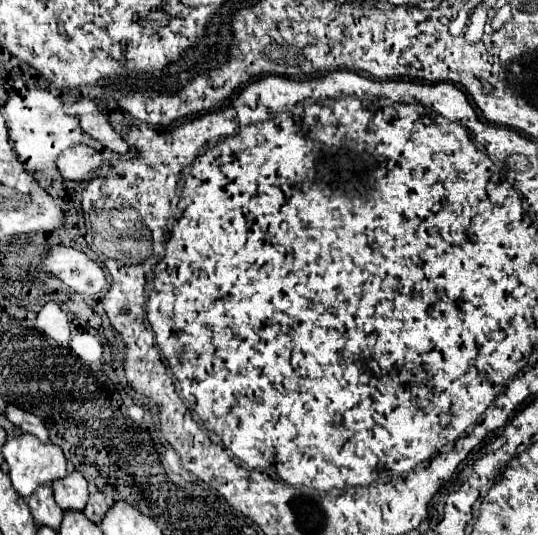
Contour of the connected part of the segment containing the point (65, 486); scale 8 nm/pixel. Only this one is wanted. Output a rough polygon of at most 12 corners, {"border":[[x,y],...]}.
{"border":[[78,470],[54,482],[64,512],[84,512],[88,482]]}

